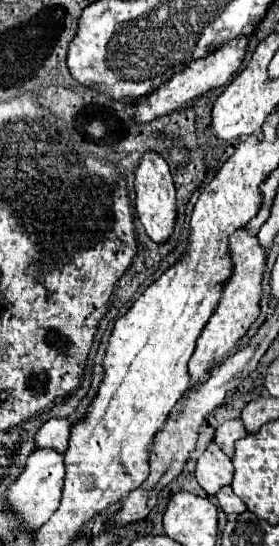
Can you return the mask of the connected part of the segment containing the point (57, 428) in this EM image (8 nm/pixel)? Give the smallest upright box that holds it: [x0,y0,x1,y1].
[35,418,73,452]

